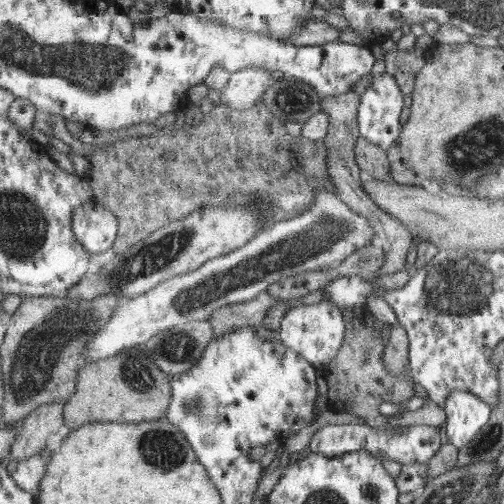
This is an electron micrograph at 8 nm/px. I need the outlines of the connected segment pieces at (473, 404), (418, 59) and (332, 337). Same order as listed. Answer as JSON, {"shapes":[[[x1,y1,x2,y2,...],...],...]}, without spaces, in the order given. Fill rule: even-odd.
{"shapes":[[[468,390,452,392,442,406,446,412,443,426,447,430,448,442,454,443,456,448,477,442,479,433,491,418,493,407]],[[416,46,406,52,385,52,385,72,394,77,403,95,413,94,417,74,425,64,424,51]],[[321,301,311,305,298,305,287,311,282,321,279,339,300,352,302,357,310,359,317,367,330,364,338,357,346,336,345,309,334,301]]]}

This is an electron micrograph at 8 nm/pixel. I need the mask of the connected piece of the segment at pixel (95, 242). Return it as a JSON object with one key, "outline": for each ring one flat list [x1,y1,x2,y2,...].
{"outline":[[91,201,76,210,74,218,78,239,98,256,112,251,118,238,118,218,103,203]]}

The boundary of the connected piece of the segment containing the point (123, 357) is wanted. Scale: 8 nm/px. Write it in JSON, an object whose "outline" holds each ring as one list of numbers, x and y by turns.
{"outline":[[149,344,124,350,110,359,92,362,83,366,77,383,77,391,66,406,66,423,73,430,82,428,90,422,121,422,141,423,144,421,157,421,170,412,174,390,172,387,173,374,164,372,158,366]]}

